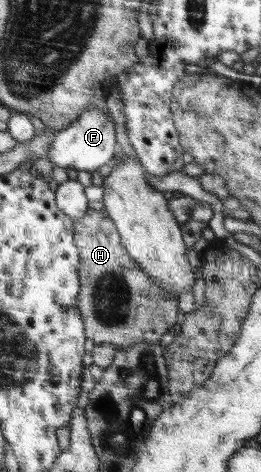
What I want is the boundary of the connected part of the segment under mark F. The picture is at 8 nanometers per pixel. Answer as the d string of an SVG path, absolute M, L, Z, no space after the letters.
M91 107L79 115L77 121L59 130L47 148L47 159L52 162L52 167L63 169L76 169L77 171L93 172L109 163L118 149L115 122L108 113L103 113L99 107Z

